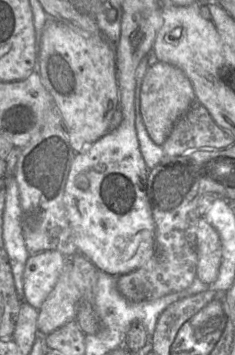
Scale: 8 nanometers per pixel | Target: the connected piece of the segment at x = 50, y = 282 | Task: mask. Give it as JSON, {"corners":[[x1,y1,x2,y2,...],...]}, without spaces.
{"corners":[[46,250,28,258,23,272,24,301,39,310,66,265,63,254]]}

